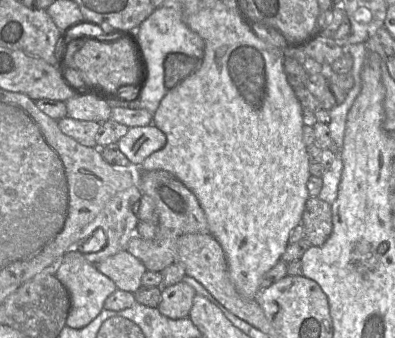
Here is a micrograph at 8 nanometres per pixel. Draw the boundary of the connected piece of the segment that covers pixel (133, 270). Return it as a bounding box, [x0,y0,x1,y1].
[95,251,147,293]

